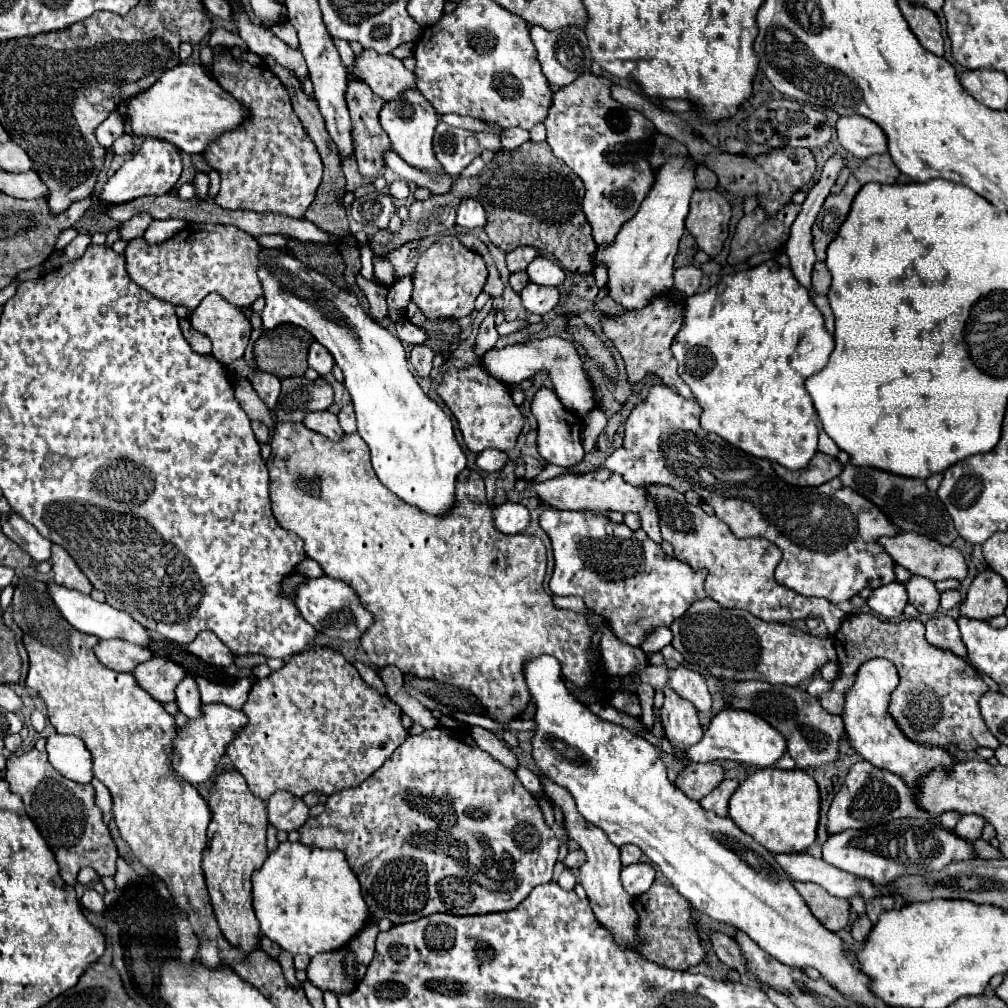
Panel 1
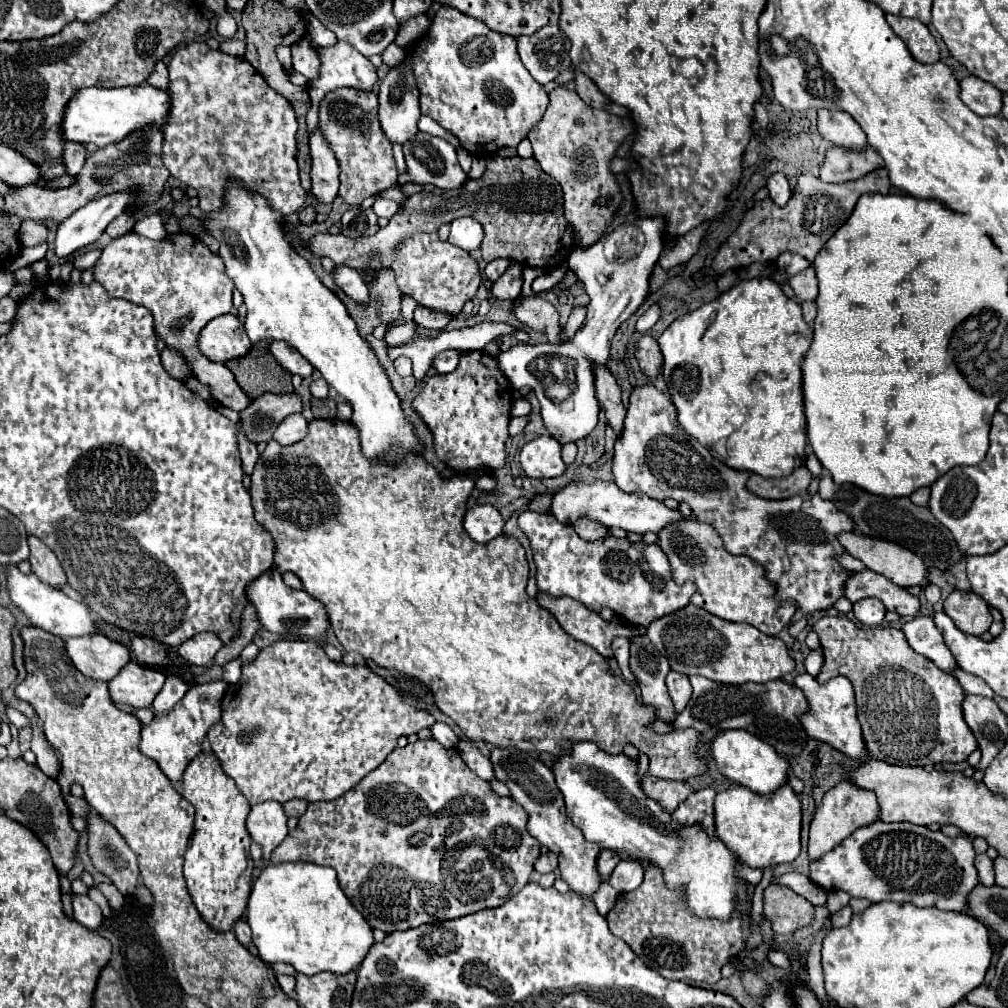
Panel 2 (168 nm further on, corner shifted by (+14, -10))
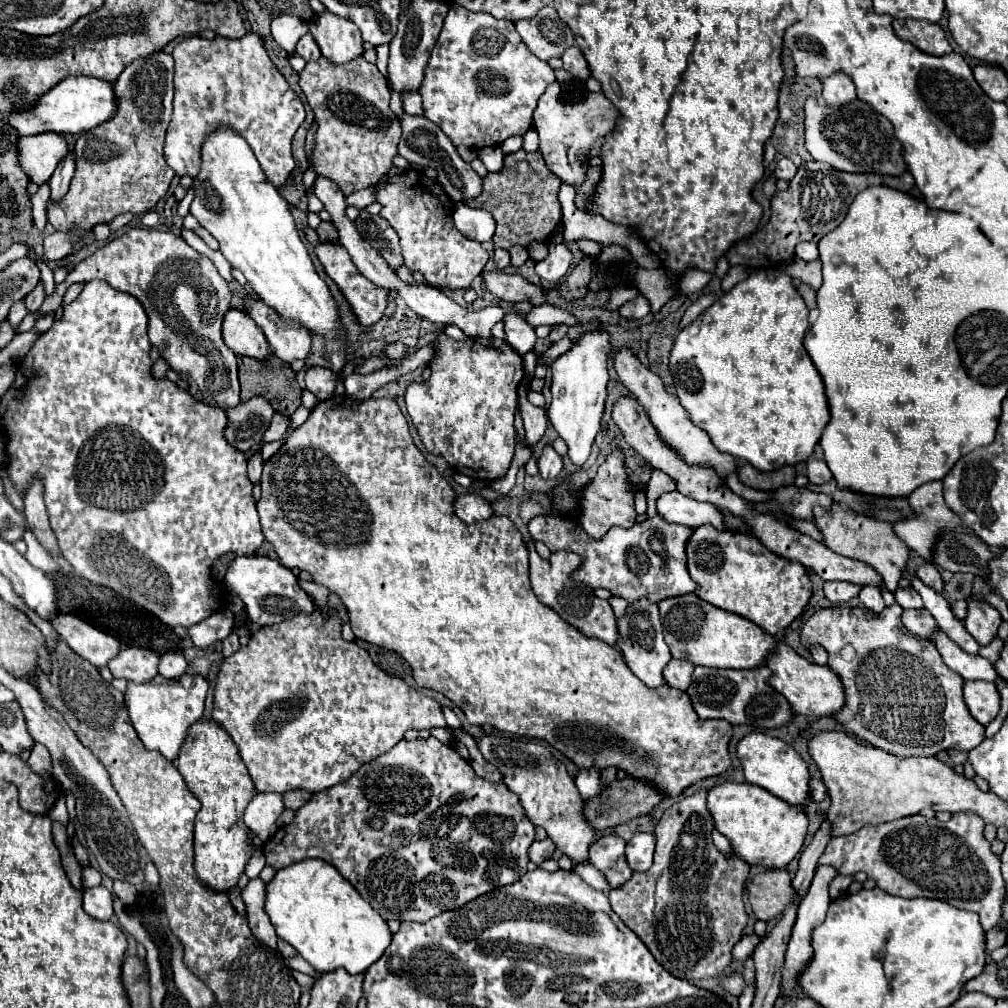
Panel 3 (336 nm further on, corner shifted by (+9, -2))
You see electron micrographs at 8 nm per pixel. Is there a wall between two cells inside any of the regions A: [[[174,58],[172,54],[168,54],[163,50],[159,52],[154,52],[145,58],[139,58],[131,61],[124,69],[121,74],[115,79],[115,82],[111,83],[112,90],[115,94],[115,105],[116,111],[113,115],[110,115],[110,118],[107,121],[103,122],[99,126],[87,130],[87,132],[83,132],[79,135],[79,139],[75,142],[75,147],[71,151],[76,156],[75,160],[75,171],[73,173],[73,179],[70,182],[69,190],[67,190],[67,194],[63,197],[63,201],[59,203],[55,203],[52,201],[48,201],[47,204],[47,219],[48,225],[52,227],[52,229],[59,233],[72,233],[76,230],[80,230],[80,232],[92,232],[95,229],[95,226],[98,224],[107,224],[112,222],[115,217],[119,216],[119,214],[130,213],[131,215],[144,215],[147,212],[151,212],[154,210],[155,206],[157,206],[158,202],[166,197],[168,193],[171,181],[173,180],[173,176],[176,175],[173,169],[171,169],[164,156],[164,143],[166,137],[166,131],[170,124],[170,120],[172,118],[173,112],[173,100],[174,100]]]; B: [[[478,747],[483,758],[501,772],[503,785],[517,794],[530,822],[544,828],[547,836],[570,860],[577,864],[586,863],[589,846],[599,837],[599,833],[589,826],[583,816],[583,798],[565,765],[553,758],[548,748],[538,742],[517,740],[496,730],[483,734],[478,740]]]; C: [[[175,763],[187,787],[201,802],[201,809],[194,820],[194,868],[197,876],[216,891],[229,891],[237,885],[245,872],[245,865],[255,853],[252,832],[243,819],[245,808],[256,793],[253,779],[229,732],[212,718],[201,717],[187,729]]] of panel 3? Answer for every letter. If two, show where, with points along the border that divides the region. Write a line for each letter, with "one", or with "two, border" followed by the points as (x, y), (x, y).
A: one
B: one
C: one

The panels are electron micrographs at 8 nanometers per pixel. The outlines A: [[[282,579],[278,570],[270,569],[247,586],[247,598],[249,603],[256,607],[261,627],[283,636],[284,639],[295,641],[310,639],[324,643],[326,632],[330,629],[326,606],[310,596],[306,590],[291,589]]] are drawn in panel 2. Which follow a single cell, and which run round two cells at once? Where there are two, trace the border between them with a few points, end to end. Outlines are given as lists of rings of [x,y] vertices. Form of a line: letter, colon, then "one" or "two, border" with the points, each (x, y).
A: one

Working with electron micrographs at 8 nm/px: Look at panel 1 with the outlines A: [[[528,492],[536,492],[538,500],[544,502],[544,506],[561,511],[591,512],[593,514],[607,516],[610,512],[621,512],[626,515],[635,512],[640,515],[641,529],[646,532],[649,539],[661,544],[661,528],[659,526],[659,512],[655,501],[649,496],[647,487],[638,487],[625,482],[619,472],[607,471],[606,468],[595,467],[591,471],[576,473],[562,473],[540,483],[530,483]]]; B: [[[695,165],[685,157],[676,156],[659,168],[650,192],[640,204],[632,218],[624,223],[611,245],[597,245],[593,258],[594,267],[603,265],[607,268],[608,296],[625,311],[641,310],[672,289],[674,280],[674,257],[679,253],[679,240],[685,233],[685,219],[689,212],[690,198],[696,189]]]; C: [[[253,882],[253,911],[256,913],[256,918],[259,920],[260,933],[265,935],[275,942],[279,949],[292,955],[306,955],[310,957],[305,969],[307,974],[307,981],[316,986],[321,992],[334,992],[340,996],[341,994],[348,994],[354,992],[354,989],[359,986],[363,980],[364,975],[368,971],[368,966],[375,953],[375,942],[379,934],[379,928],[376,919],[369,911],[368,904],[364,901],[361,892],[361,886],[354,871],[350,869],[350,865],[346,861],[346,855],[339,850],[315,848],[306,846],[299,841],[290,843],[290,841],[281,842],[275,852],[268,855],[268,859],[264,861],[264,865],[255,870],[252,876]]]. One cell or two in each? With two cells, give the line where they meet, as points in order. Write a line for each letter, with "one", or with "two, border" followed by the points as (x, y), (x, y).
A: one
B: one
C: two, border (375, 920), (366, 925), (340, 949), (320, 952), (310, 959)

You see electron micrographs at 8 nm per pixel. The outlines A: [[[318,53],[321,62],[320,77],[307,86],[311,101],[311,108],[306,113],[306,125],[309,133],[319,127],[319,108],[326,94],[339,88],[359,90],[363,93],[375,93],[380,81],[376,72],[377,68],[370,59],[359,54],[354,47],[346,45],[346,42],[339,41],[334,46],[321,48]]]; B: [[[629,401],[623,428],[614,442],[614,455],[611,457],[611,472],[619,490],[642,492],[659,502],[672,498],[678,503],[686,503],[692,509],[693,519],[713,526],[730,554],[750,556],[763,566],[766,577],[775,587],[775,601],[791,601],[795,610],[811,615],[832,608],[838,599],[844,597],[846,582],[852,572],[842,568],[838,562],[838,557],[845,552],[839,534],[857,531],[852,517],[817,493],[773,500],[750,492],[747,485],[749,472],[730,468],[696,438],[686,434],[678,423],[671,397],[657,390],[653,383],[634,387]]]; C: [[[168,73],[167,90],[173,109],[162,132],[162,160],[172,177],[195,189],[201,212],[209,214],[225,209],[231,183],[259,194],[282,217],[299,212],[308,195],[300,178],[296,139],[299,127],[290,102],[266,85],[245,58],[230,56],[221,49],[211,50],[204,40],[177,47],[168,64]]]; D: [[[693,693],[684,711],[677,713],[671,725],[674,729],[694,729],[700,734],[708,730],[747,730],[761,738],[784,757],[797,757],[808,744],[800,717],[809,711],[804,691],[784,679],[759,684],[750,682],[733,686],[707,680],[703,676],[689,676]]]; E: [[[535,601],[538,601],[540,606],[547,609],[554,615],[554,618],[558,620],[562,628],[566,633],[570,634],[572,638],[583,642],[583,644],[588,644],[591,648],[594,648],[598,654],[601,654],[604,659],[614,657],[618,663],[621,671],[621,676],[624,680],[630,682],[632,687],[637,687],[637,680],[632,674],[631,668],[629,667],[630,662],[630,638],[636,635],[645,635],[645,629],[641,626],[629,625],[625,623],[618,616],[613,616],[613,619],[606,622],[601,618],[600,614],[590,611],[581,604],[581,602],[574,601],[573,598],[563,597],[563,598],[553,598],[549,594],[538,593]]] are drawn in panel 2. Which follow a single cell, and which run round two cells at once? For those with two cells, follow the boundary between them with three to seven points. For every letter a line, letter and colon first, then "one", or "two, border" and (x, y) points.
A: one
B: one
C: one
D: one
E: two, border (628, 637), (626, 635), (617, 635), (611, 641), (609, 646), (613, 656)

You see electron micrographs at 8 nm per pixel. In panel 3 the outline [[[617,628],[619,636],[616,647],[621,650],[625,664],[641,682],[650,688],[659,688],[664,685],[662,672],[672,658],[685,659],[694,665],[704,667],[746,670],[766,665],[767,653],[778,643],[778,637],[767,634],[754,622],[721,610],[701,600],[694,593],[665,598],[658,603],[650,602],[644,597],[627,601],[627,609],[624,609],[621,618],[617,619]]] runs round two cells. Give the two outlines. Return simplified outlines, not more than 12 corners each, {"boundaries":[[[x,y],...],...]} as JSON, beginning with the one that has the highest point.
{"boundaries":[[[694,593],[658,607],[672,658],[766,665],[778,637]],[[627,601],[616,647],[647,687],[672,656],[658,603]]]}

